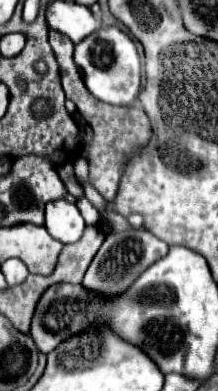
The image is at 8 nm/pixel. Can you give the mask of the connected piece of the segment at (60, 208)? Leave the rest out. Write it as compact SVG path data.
M53 200L45 208L45 228L55 240L63 244L73 244L81 238L85 222L75 204L67 200Z

